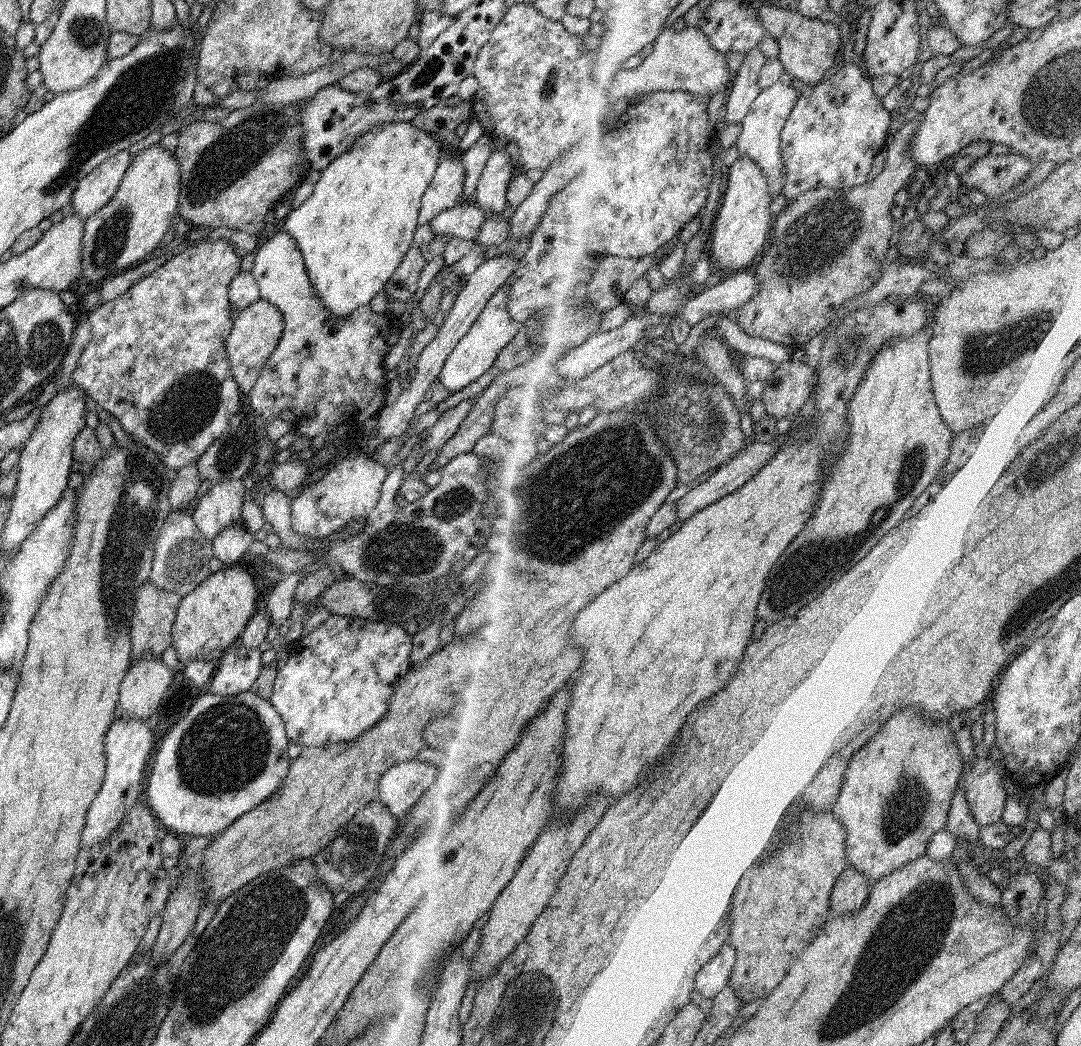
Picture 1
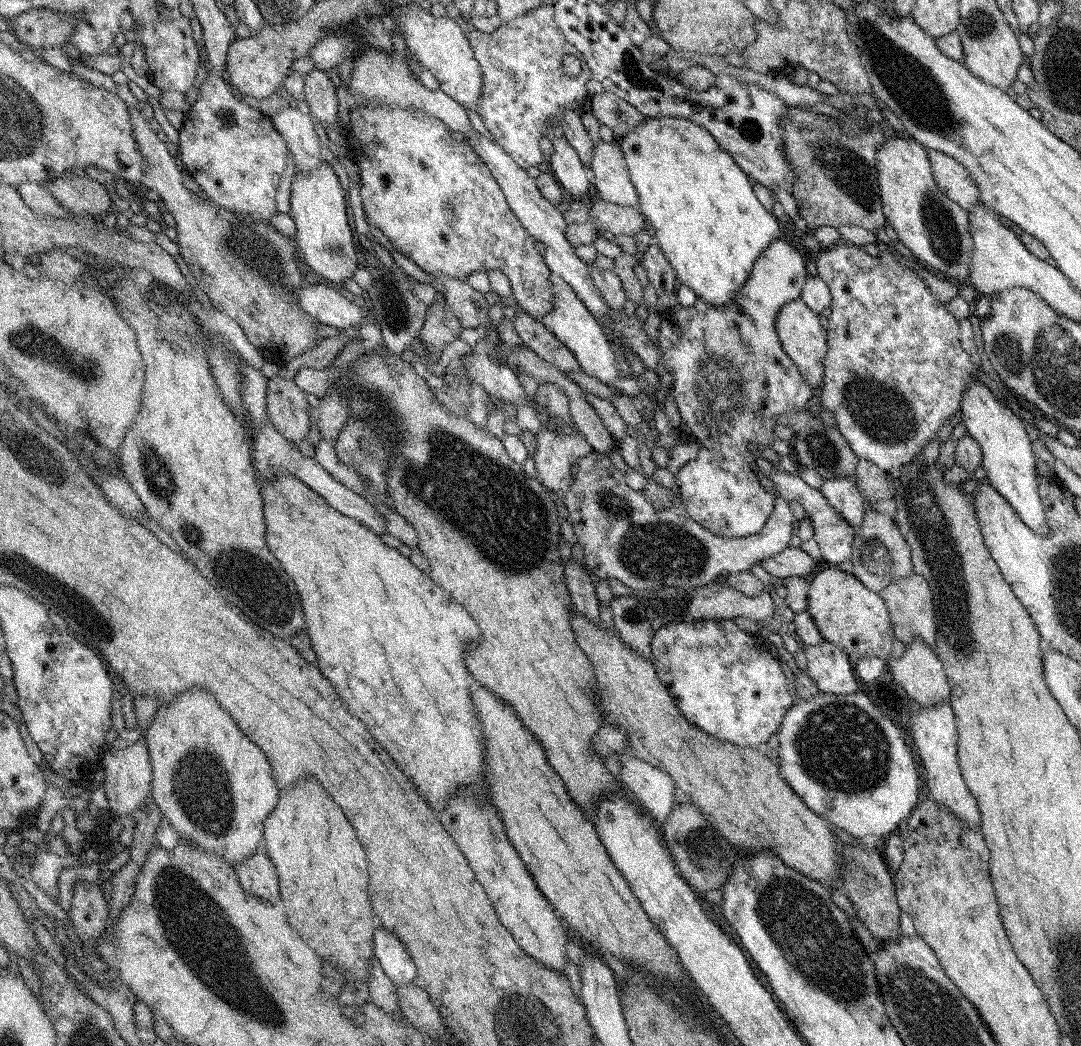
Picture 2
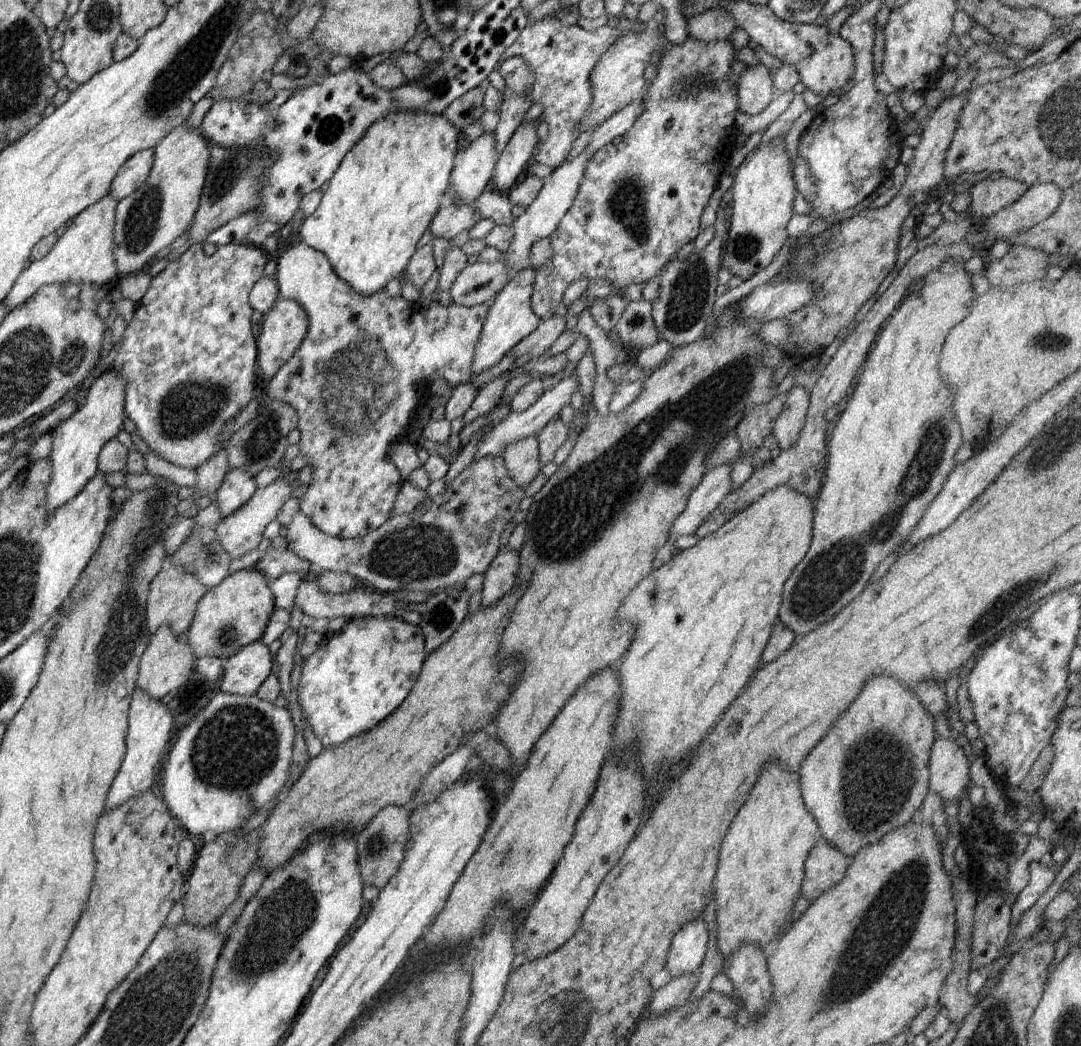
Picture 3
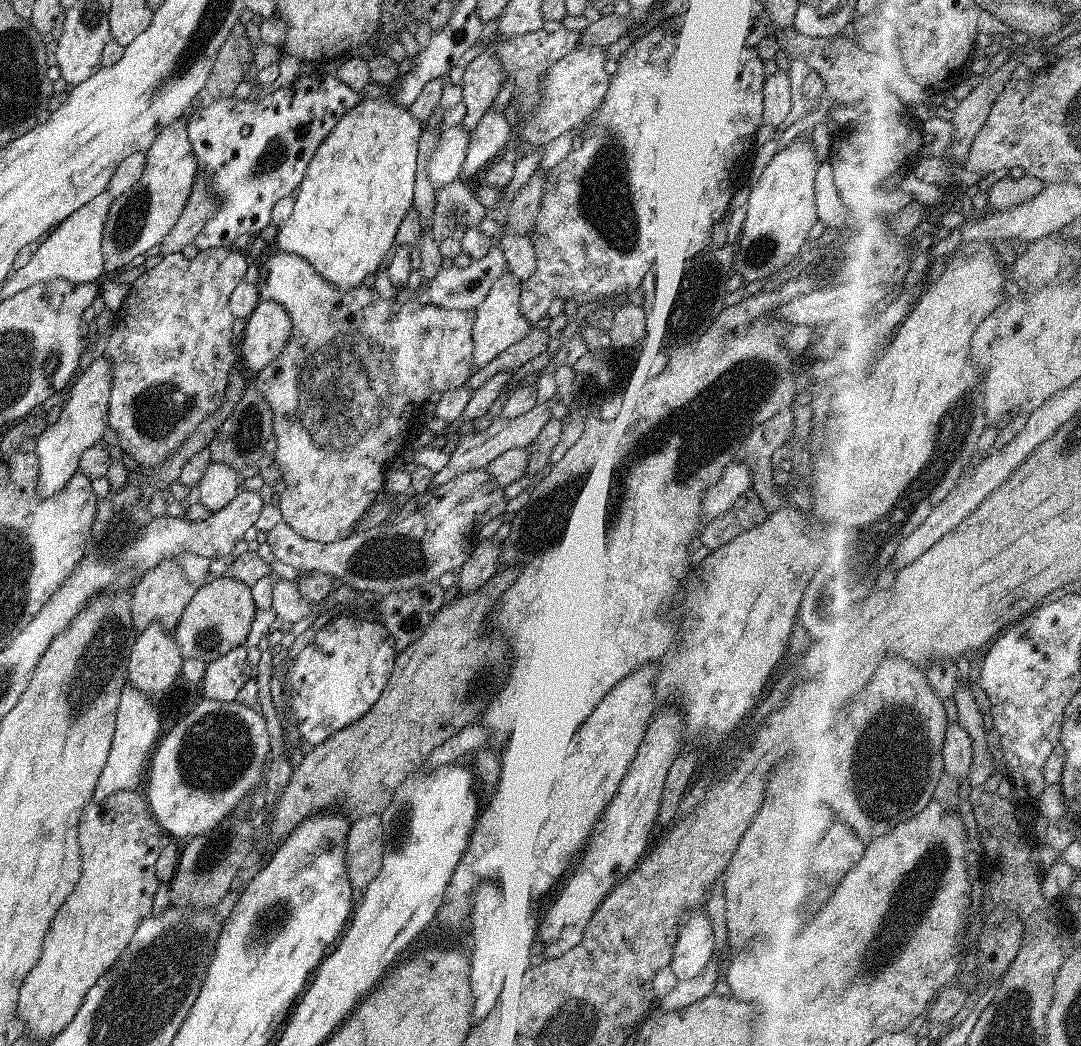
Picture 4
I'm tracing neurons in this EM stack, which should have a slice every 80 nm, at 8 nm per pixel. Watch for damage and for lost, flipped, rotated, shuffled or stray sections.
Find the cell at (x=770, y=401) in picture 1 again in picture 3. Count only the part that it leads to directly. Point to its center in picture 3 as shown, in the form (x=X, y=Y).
(x=793, y=417)

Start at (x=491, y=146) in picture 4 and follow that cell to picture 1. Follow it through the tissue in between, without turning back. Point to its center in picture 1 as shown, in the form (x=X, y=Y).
(x=491, y=195)

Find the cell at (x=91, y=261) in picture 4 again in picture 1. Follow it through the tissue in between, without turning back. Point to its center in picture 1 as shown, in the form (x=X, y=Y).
(x=54, y=263)

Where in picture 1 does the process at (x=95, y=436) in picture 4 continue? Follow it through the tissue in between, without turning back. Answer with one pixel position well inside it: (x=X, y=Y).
(x=44, y=469)

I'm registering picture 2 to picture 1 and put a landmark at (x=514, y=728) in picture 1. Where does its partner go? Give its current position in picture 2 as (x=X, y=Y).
(x=545, y=752)

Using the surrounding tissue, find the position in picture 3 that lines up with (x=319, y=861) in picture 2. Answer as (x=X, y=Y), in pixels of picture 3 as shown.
(x=761, y=861)

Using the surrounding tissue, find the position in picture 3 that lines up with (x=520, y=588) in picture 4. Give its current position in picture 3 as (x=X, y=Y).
(x=546, y=585)

